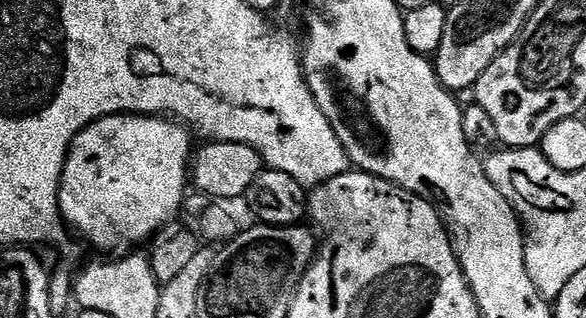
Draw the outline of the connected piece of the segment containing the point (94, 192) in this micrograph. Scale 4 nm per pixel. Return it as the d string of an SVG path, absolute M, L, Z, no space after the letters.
M106 116L88 125L74 139L66 156L58 187L58 209L62 211L62 219L67 225L74 227L75 224L88 243L103 248L106 254L133 249L130 247L141 240L149 241L161 228L171 223L182 208L186 184L188 188L188 173L192 168L189 134L181 123L164 116Z

